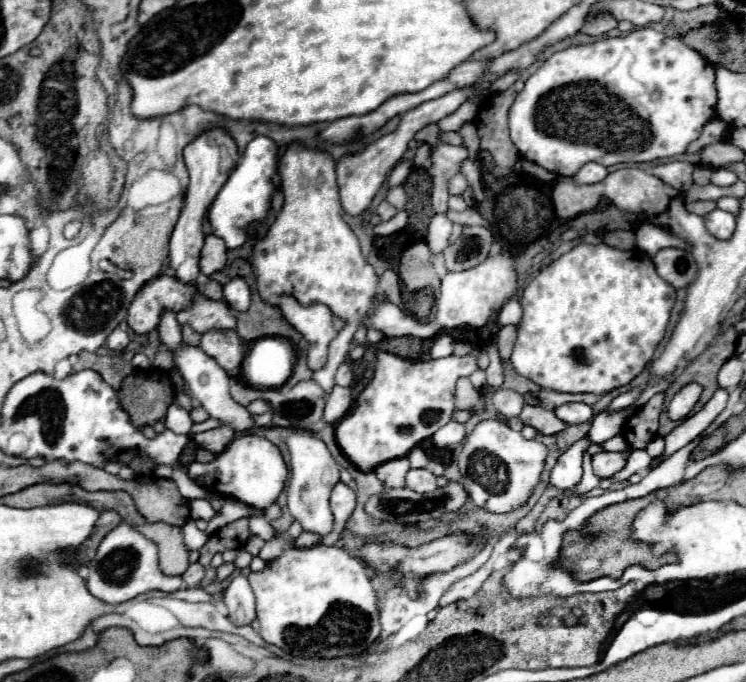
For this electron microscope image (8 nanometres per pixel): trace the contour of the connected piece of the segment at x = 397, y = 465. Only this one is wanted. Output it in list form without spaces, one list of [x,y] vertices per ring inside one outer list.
[[[401,458],[383,462],[377,466],[377,476],[383,480],[387,488],[403,488],[403,478],[401,478]]]

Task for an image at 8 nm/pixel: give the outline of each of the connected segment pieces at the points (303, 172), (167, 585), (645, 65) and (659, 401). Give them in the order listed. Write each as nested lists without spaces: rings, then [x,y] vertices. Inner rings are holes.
[[[291,144],[279,162],[279,176],[285,204],[265,238],[255,238],[251,246],[253,266],[257,270],[257,290],[265,302],[271,302],[279,294],[293,294],[301,304],[327,304],[335,316],[347,320],[347,326],[329,344],[325,366],[313,372],[313,380],[325,392],[331,392],[337,366],[347,360],[353,334],[379,294],[379,278],[361,254],[357,236],[341,218],[333,158],[321,150]]]
[[[119,524],[115,530],[111,530],[105,540],[101,542],[97,556],[89,562],[89,592],[97,596],[99,600],[107,604],[119,604],[127,602],[143,592],[149,590],[163,590],[163,592],[175,592],[183,588],[181,576],[165,576],[161,572],[155,574],[155,542],[139,534],[129,524]]]
[[[637,28],[629,34],[603,38],[593,44],[569,46],[547,58],[517,94],[509,110],[509,130],[523,158],[559,176],[573,176],[587,162],[611,166],[683,154],[701,136],[703,126],[715,112],[715,104],[715,66],[709,60],[689,48],[681,38],[669,38],[653,28]]]
[[[655,394],[643,408],[639,408],[633,416],[629,416],[621,428],[621,436],[627,440],[631,448],[645,448],[655,436],[659,428],[659,414],[663,408],[665,394]]]

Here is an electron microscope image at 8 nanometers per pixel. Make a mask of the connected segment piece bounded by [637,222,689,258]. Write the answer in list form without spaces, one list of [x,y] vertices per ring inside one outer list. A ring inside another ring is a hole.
[[[643,222],[637,228],[637,248],[643,250],[643,252],[647,252],[651,258],[657,254],[657,250],[667,248],[667,246],[677,246],[677,248],[689,250],[689,244],[685,240],[679,240],[679,238],[671,236],[669,232],[665,232],[659,226]]]

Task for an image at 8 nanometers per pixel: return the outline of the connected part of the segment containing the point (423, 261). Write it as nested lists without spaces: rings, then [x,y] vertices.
[[[425,242],[411,244],[399,260],[399,276],[409,292],[417,292],[421,288],[433,288],[439,292],[439,278],[431,266],[431,254]]]

